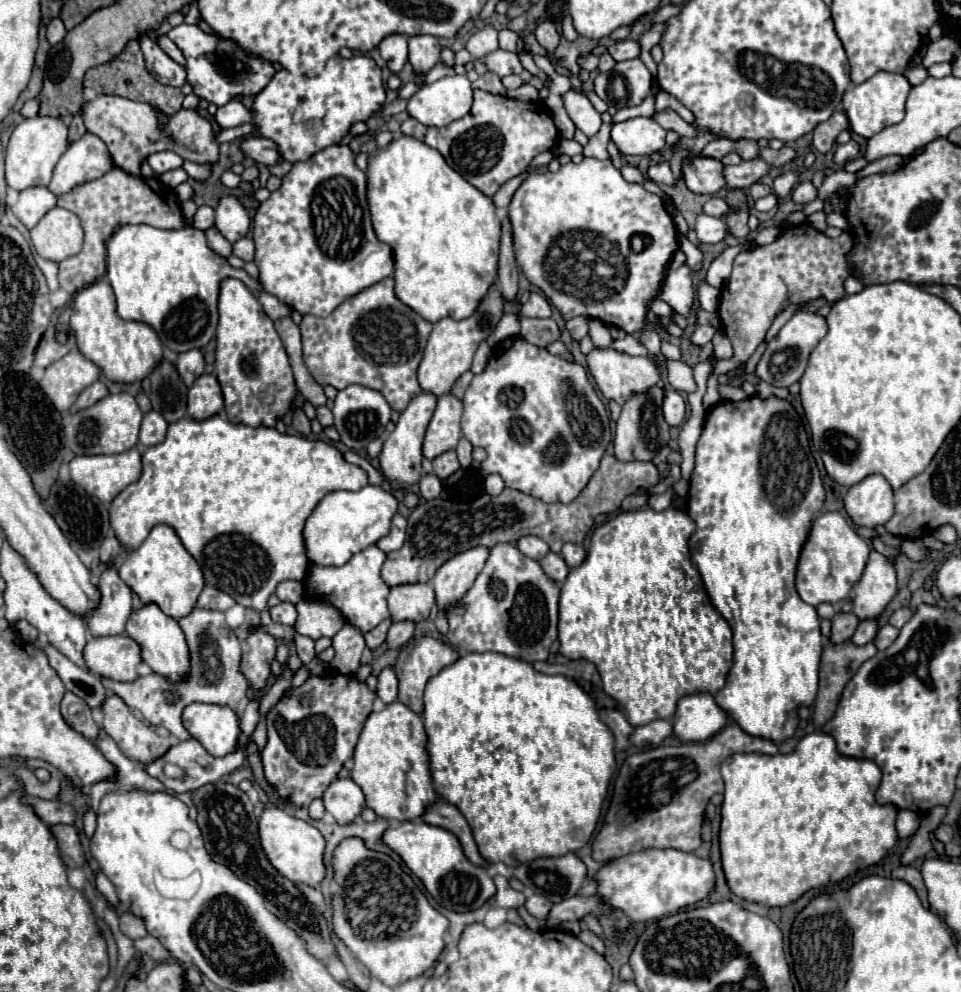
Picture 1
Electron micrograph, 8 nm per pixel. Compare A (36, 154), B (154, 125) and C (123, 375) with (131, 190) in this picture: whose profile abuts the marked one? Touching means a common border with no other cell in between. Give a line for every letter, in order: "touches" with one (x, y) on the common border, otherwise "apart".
A: apart
B: touches (126, 170)
C: touches (88, 285)

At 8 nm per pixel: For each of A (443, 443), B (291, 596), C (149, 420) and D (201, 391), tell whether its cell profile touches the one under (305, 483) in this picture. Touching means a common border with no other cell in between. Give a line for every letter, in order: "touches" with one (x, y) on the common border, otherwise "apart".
A: apart
B: touches (285, 580)
C: touches (159, 442)
D: touches (204, 419)

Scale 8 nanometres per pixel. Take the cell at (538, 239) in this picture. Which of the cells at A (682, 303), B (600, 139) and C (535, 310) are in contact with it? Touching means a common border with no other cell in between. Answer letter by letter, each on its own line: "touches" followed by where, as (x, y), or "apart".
A: touches (661, 282)
B: touches (596, 158)
C: touches (543, 295)

